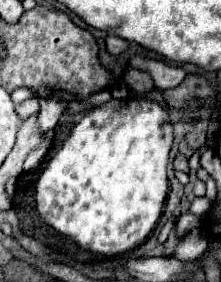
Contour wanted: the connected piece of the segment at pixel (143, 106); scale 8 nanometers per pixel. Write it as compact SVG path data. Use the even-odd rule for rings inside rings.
M110 100L88 110L66 142L46 164L36 184L36 210L58 234L98 256L122 256L146 242L154 230L168 192L166 164L172 148L172 124L164 108L152 100Z

